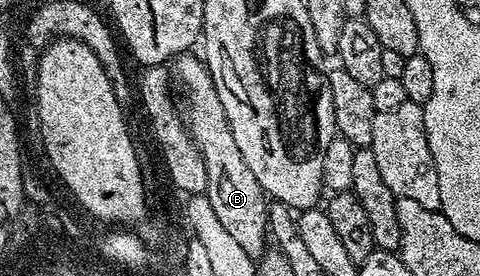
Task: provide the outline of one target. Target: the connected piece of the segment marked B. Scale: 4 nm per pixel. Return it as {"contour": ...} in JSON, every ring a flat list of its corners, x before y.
{"contour":[[185,54,176,57,170,64,170,80,175,91,184,95,182,115,187,123,188,132,196,143,196,148,206,162,208,175,207,198,210,206,214,206,214,214,222,221,222,226,253,258,264,255,270,240,268,227,268,206,262,186,258,186,258,178,254,178,250,166,246,166,246,158,242,158,242,150,238,150,234,142,234,133,230,130,230,122,226,122,226,110,222,110,222,98,218,98,218,90,214,86,212,76,208,73,208,65,199,55]]}

